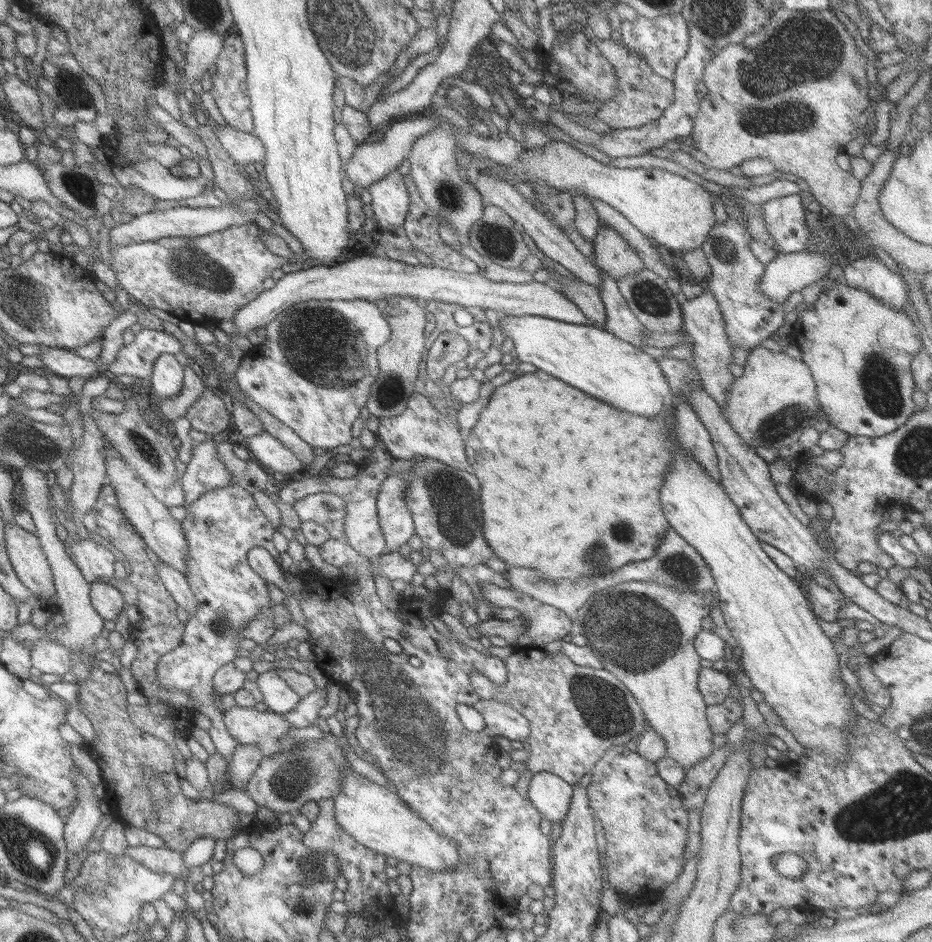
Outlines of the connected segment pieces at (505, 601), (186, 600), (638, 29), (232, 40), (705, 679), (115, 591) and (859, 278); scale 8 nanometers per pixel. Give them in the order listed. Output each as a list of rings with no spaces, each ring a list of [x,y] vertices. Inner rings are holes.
[[[480,582],[480,590],[486,600],[490,600],[492,604],[496,604],[500,608],[512,608],[512,610],[518,610],[520,612],[520,618],[524,618],[524,636],[530,638],[529,647],[542,648],[544,644],[552,642],[553,640],[565,640],[568,632],[572,630],[573,620],[562,610],[554,608],[549,604],[542,604],[539,600],[533,599],[528,594],[522,594],[522,592],[516,592],[516,590],[510,590],[500,588],[492,582]]]
[[[160,562],[155,567],[160,580],[162,580],[166,590],[176,601],[177,606],[182,606],[182,608],[186,609],[189,616],[192,616],[194,611],[198,611],[196,610],[198,600],[196,600],[190,584],[188,584],[187,576],[174,569],[174,567],[166,565],[164,562]]]
[[[681,13],[654,19],[638,15],[634,21],[622,20],[621,29],[623,45],[646,60],[657,76],[673,82],[676,63],[686,55],[690,42],[688,24]]]
[[[238,34],[234,36],[226,36],[223,38],[223,46],[216,58],[216,74],[212,77],[213,102],[216,103],[226,124],[236,130],[252,133],[253,132],[253,116],[250,110],[250,98],[248,98],[248,86],[246,84],[246,52],[244,50],[244,42]]]
[[[702,667],[698,677],[698,690],[707,706],[720,704],[730,695],[733,676],[726,671]]]
[[[102,579],[96,580],[91,582],[89,597],[92,606],[104,620],[116,622],[116,618],[124,608],[124,600],[118,587]]]
[[[874,253],[854,260],[854,263],[843,263],[844,284],[859,288],[880,300],[885,306],[895,310],[906,307],[908,285],[896,272],[889,270]]]

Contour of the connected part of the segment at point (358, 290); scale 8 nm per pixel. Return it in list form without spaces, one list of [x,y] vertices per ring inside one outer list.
[[[362,255],[342,264],[301,266],[298,272],[284,274],[274,284],[274,288],[264,290],[235,313],[232,322],[236,332],[233,336],[248,337],[258,328],[265,328],[276,316],[294,304],[312,300],[364,300],[375,303],[392,296],[412,298],[418,302],[424,300],[454,304],[464,310],[473,307],[482,311],[495,310],[501,316],[540,316],[569,324],[591,326],[591,322],[586,319],[580,308],[548,283],[534,280],[524,284],[492,282],[483,276],[482,272],[462,274],[432,265],[409,266],[386,256],[380,258]]]

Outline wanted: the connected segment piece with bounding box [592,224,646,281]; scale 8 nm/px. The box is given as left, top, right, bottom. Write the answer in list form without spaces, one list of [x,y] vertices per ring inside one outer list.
[[[606,224],[601,225],[592,244],[595,266],[616,281],[646,270],[636,251],[628,245],[628,241]]]

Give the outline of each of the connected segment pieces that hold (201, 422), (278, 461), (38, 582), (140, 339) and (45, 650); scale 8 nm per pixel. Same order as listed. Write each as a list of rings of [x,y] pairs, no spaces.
[[[208,386],[186,412],[192,429],[212,436],[223,432],[231,421],[231,414],[224,402]]]
[[[266,431],[247,438],[245,442],[253,460],[274,472],[281,472],[287,478],[296,476],[304,468],[304,464],[288,448]]]
[[[5,521],[4,540],[9,562],[22,584],[32,592],[32,596],[46,598],[51,608],[56,610],[53,574],[38,537],[16,523]]]
[[[170,327],[161,332],[143,328],[135,336],[132,344],[120,348],[116,361],[109,365],[108,374],[113,380],[118,376],[132,376],[138,381],[148,380],[160,354],[175,355],[182,352],[183,346],[174,338]]]
[[[38,641],[32,645],[31,666],[44,674],[63,677],[72,669],[70,651],[64,645],[52,641]]]

